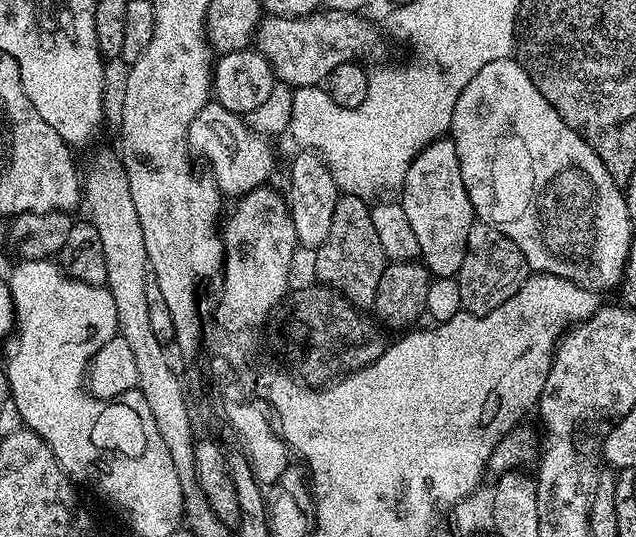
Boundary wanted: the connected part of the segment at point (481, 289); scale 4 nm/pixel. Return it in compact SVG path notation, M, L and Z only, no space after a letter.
M475 221L468 233L467 253L460 273L455 277L459 285L461 308L473 316L485 316L508 297L514 296L530 275L526 258L519 247L493 226Z

